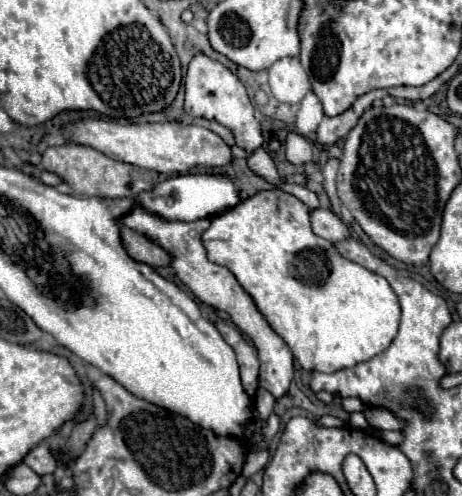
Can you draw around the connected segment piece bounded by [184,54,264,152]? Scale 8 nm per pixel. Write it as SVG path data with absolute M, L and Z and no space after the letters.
M196 54L188 66L184 84L186 84L184 110L190 116L216 120L216 122L228 126L236 136L236 144L250 150L250 152L258 150L264 144L264 134L262 134L258 120L254 118L254 106L246 94L246 88L224 64L210 60L204 54Z

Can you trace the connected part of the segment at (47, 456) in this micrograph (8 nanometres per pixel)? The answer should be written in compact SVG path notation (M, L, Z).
M38 444L26 458L24 464L28 464L36 474L44 476L44 474L52 474L58 466L58 458L50 452L50 448L46 444Z

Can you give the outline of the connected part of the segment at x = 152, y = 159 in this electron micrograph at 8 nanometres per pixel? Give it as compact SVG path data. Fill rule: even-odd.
M90 118L82 122L72 122L64 126L64 130L72 142L90 146L110 156L112 160L122 160L168 176L184 174L194 168L218 168L234 162L232 148L216 132L202 126L186 126L182 122L138 124L129 120Z

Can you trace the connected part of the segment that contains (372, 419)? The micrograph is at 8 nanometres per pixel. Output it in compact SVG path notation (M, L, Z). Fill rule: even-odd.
M366 406L364 408L366 412L366 418L368 418L368 424L372 428L378 428L378 430L402 430L406 426L406 422L398 420L390 410L386 408L374 408L374 406Z

